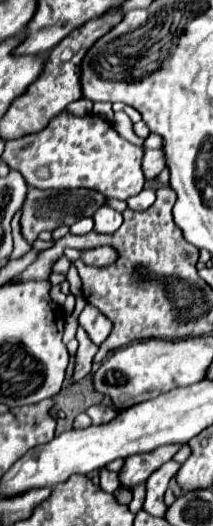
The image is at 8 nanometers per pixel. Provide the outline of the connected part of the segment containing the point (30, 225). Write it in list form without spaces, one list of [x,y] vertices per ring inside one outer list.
[[[29,188],[25,204],[23,204],[23,216],[21,216],[21,232],[31,244],[41,230],[55,230],[63,224],[71,226],[83,216],[93,216],[101,206],[105,206],[107,196],[89,188],[75,188],[75,190],[39,190]]]

